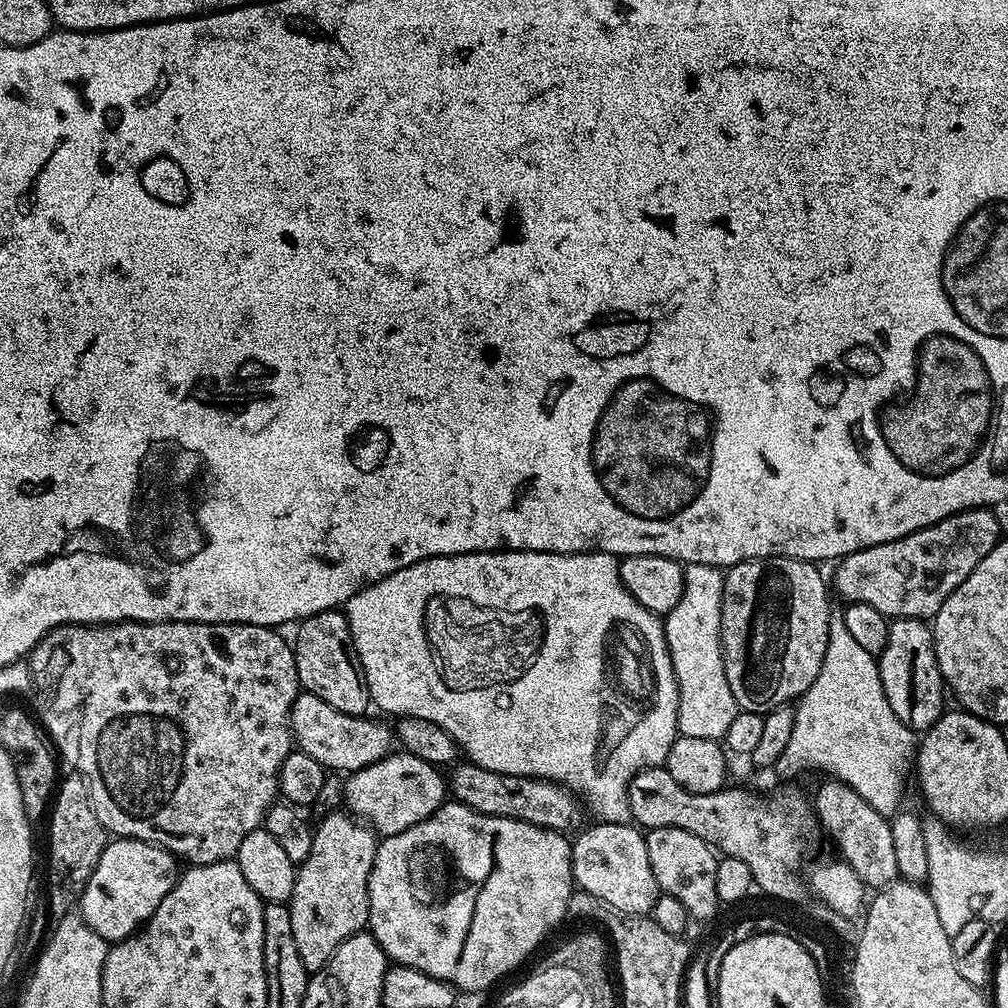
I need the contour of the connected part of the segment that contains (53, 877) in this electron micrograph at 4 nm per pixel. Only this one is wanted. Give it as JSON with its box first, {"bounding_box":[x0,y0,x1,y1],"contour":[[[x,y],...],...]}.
{"bounding_box":[48,774,110,922],"contour":[[[68,774],[65,780],[63,777],[59,781],[50,808],[51,816],[52,821],[48,824],[48,908],[52,911],[53,921],[59,922],[77,907],[110,836],[92,809],[88,786],[79,774]]]}

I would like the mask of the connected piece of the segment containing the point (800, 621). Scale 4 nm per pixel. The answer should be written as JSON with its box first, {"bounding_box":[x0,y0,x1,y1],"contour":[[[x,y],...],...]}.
{"bounding_box":[720,556,830,714],"contour":[[[765,556],[759,560],[744,560],[741,564],[733,564],[727,569],[724,578],[724,601],[720,611],[720,645],[724,651],[726,682],[730,682],[730,694],[734,694],[739,711],[767,714],[773,712],[775,708],[791,705],[793,701],[803,696],[804,691],[814,682],[814,678],[818,678],[818,670],[822,670],[822,662],[826,658],[830,617],[828,617],[828,596],[824,593],[824,580],[816,568],[819,567],[807,560],[794,560],[790,556]]]}

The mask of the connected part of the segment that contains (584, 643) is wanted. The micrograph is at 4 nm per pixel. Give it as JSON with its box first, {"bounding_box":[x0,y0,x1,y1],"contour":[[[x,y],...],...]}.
{"bounding_box":[346,550,680,782],"contour":[[[497,550],[494,552],[467,552],[457,556],[430,556],[416,564],[406,566],[389,576],[383,576],[372,584],[366,584],[348,599],[346,605],[350,648],[362,669],[364,685],[368,688],[371,703],[384,712],[393,712],[397,718],[413,716],[436,724],[456,743],[459,751],[471,763],[502,776],[518,776],[559,782],[568,776],[568,768],[588,768],[588,760],[596,760],[596,716],[600,716],[600,636],[608,620],[624,616],[636,620],[636,628],[642,630],[642,640],[652,644],[652,660],[658,665],[654,676],[660,676],[660,704],[668,710],[673,707],[674,698],[679,697],[680,688],[672,669],[672,656],[664,637],[661,617],[648,612],[620,581],[620,565],[611,552],[591,551],[580,554],[562,552],[518,552]]]}

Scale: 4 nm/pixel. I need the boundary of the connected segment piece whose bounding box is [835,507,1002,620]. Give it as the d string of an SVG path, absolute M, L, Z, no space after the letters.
M987 507L968 508L928 528L919 528L909 536L843 557L835 565L836 592L844 602L874 606L874 610L889 618L924 620L935 617L942 602L946 602L948 595L971 574L974 566L990 554L1001 536L995 511Z

